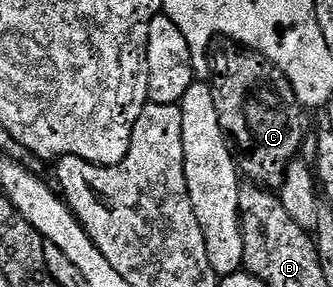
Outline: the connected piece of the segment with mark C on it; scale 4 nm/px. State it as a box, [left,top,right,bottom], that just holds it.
[213,41,307,188]

